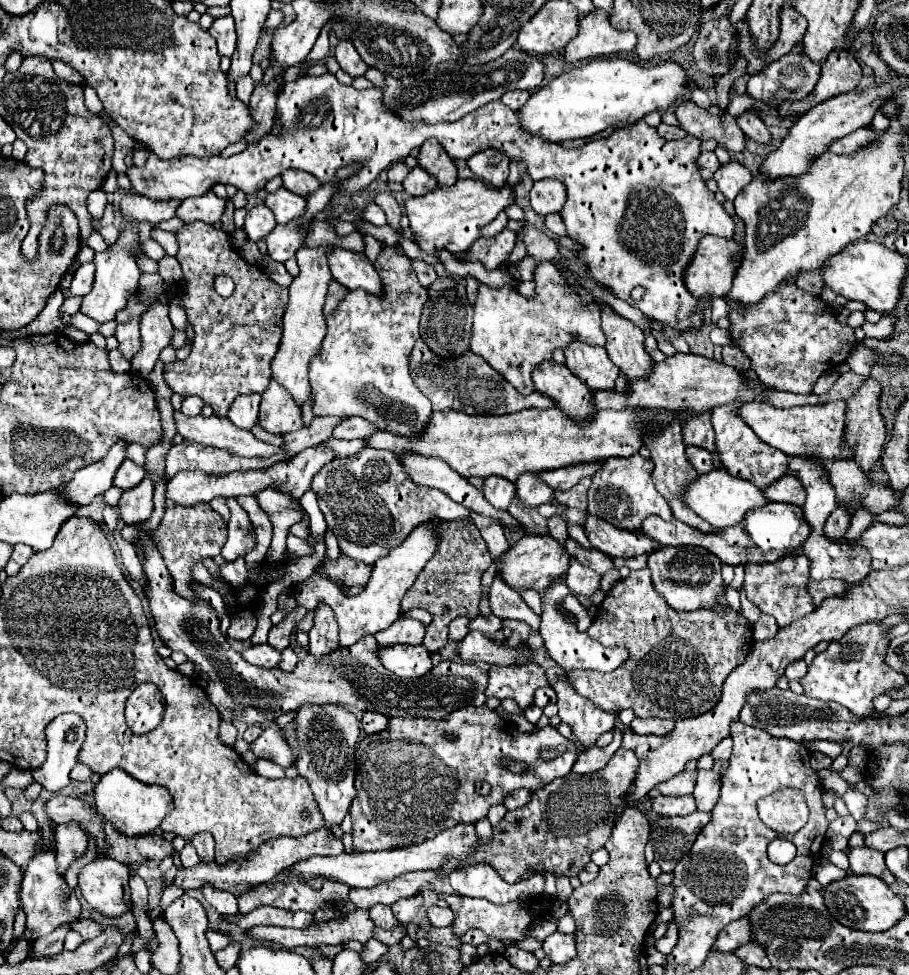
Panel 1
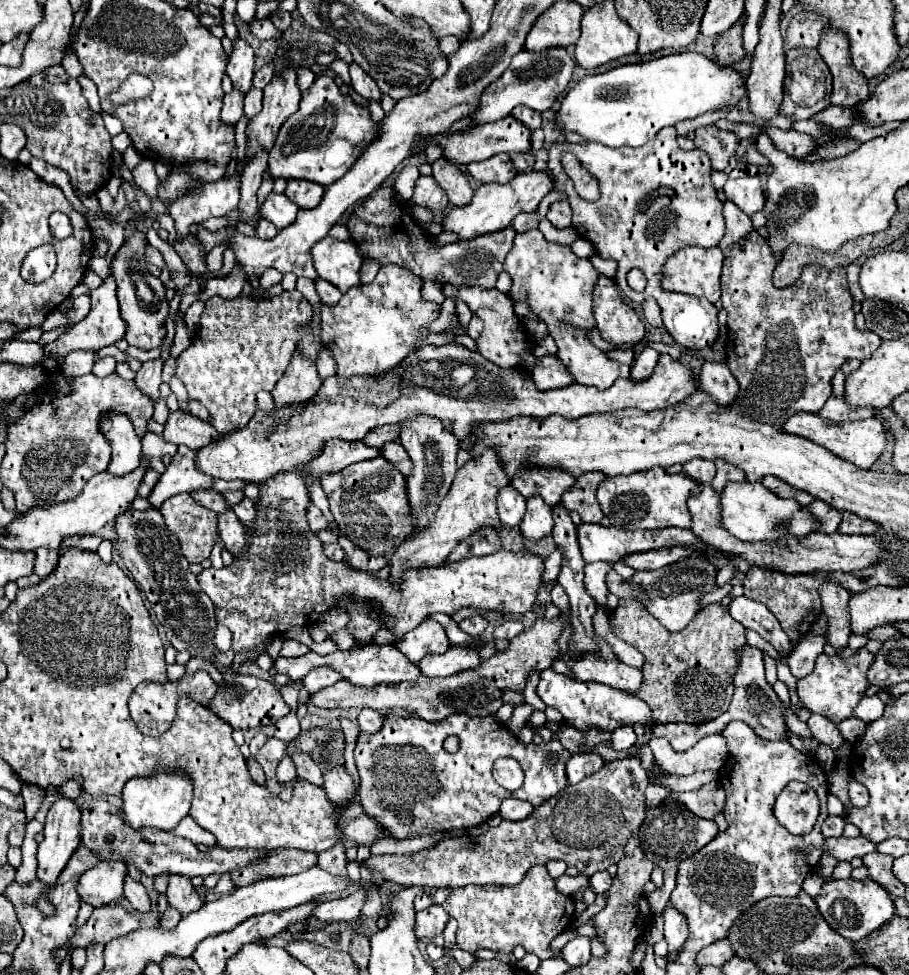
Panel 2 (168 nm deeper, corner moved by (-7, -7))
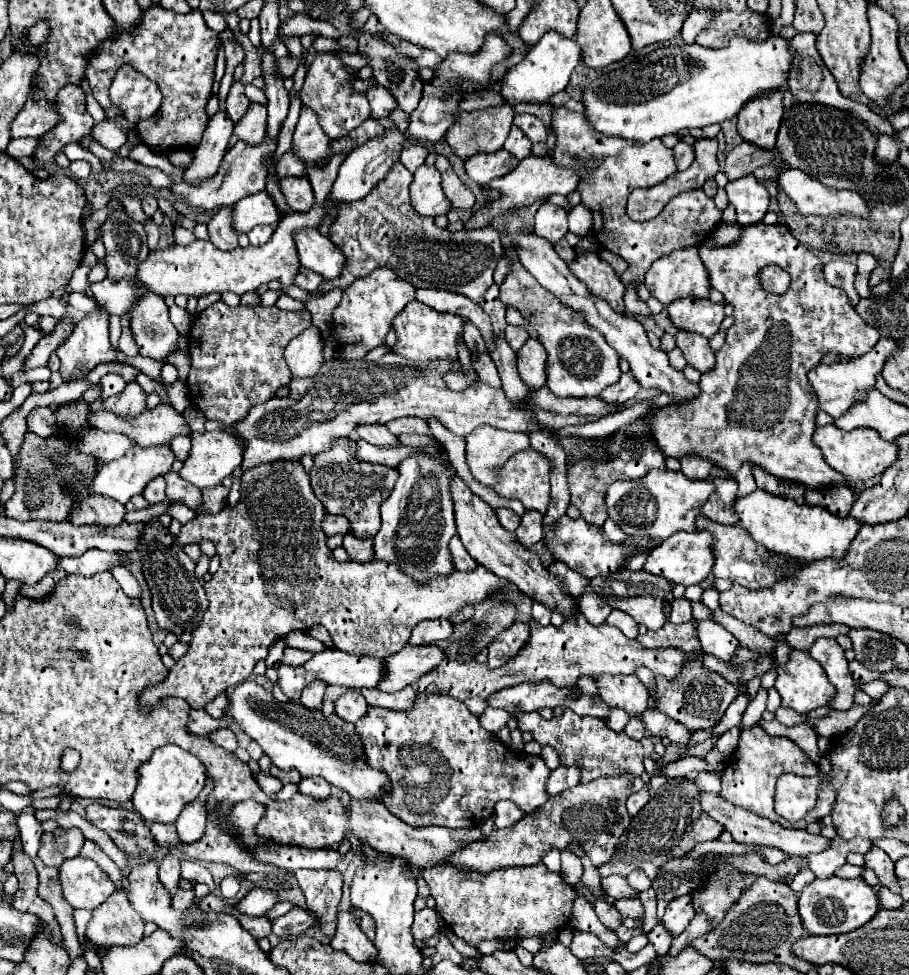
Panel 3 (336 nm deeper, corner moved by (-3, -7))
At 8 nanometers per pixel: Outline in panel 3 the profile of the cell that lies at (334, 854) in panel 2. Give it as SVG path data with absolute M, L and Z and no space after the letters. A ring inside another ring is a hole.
M300 870L298 884L306 894L308 910L314 912L326 936L334 936L336 910L342 898L342 874L338 870Z

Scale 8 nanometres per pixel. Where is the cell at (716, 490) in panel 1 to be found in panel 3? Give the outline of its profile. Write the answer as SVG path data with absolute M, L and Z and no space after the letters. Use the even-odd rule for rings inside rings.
M754 490L748 496L740 496L732 504L732 512L738 516L738 526L744 528L756 544L762 544L766 550L776 554L788 554L804 560L822 560L822 558L842 558L850 540L858 534L860 524L856 520L838 518L822 506L796 504L774 496L766 490Z

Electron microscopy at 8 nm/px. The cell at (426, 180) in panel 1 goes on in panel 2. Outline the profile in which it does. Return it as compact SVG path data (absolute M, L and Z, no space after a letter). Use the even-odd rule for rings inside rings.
M420 176L416 180L416 190L412 196L412 202L418 206L424 206L432 212L442 212L448 206L448 196L442 192L438 182L432 176Z

